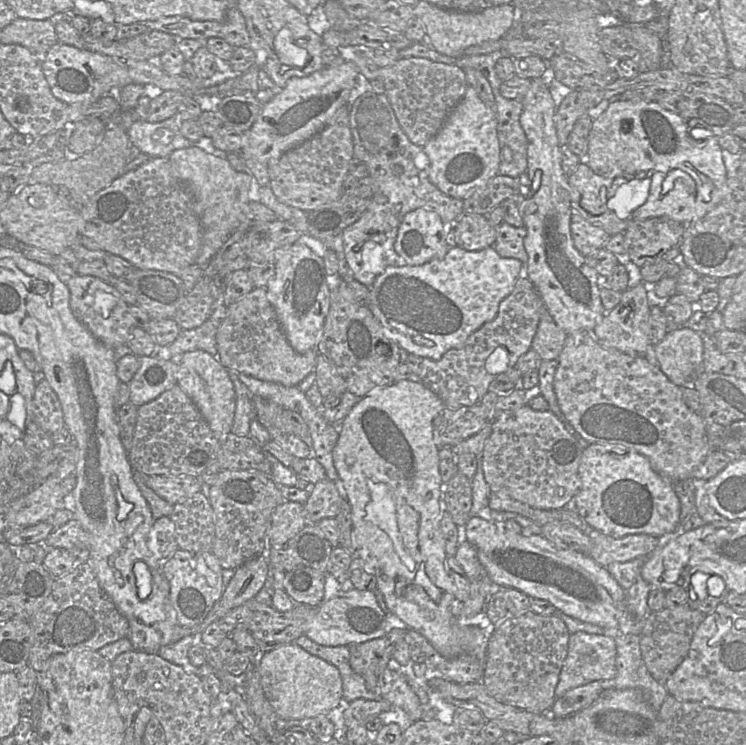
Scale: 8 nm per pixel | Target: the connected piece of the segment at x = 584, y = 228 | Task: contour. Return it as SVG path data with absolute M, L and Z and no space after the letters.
M578 213L572 215L571 232L576 249L584 257L605 248L610 237L604 229L590 223Z

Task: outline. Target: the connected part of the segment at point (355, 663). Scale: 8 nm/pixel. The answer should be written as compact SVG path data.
M395 627L380 638L348 646L349 663L353 671L361 676L365 673L374 673L378 681L379 675L392 659L395 645L405 639L407 631L408 629Z

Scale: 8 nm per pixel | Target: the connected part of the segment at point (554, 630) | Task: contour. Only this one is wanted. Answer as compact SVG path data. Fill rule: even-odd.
M532 611L491 626L482 684L499 702L543 714L555 702L555 689L568 653L570 632L558 617Z

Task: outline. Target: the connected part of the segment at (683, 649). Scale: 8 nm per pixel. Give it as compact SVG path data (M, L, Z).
M687 602L673 608L650 611L640 635L640 649L646 668L654 679L665 683L684 660L692 637L705 616L705 613L691 608Z

